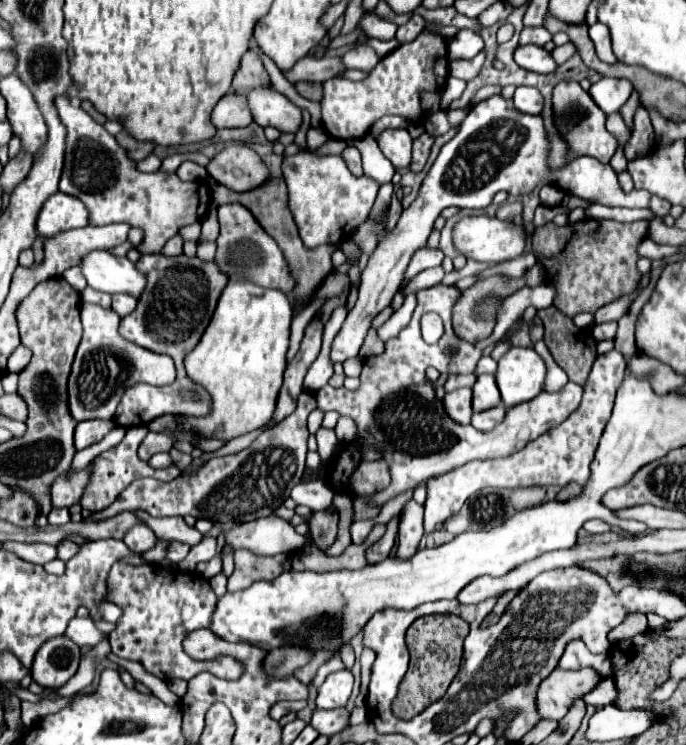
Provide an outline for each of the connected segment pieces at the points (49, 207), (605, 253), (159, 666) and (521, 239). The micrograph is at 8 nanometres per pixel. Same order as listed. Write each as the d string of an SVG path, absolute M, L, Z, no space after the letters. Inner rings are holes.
M56 192L40 210L36 226L42 238L50 238L72 228L84 228L88 226L88 210L84 204L80 204L80 200Z
M582 220L566 226L548 222L532 234L534 256L546 270L546 282L556 286L554 306L570 318L580 312L596 312L598 308L630 294L642 276L636 268L638 246L646 238L650 222L640 220L622 224L614 220L586 220L588 222ZM604 276L608 282L604 282Z
M116 562L108 572L108 600L122 608L122 616L110 632L110 646L118 658L140 662L148 674L164 682L174 678L190 680L204 670L228 680L237 680L242 675L242 664L231 656L196 662L182 648L184 636L192 630L208 628L216 608L216 594L198 572L164 570L158 564L124 566Z
M472 216L472 218L464 218L456 224L454 244L466 258L472 258L478 262L488 262L488 264L506 262L506 260L518 258L524 252L526 228L516 222L502 222L498 218L488 218L488 216Z

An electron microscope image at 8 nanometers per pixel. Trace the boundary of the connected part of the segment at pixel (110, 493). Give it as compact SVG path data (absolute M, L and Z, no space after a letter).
M132 426L132 428L128 428L128 430L126 430L126 436L122 438L122 442L120 442L118 446L106 450L106 452L102 452L100 456L94 458L92 470L90 470L90 482L88 482L88 486L84 488L84 494L80 496L82 508L86 508L86 510L90 510L90 512L100 512L100 510L108 508L108 506L120 496L120 492L122 492L124 488L128 488L128 486L130 486L134 480L138 480L138 478L152 476L152 478L156 478L156 480L170 482L170 480L174 480L174 478L178 476L178 468L174 468L174 466L162 468L162 470L154 470L154 468L148 466L148 462L144 462L144 460L138 458L138 446L140 446L140 442L144 440L146 430L148 430L146 426Z

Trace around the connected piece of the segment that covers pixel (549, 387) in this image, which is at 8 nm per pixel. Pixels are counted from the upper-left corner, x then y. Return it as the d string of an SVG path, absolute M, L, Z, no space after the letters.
M540 340L540 342L536 342L534 344L534 350L540 354L540 358L544 360L544 364L546 364L546 378L544 378L544 392L558 392L558 390L562 390L564 386L566 386L566 382L568 382L568 376L566 376L566 372L554 362L554 358L552 358L552 354L548 352L548 348L546 348L546 344Z

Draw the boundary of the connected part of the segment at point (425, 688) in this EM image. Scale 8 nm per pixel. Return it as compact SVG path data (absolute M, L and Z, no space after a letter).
M430 614L418 618L406 632L406 644L410 652L410 668L404 674L398 696L392 702L392 712L398 718L412 718L420 714L426 706L440 700L454 680L462 662L462 642L468 634L468 624L452 614Z

